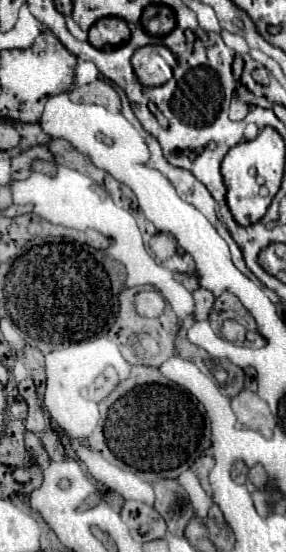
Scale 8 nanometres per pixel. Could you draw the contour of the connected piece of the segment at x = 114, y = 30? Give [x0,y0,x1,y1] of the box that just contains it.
[88,17,130,51]

